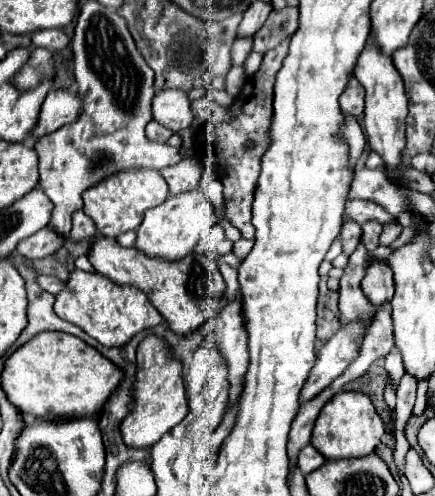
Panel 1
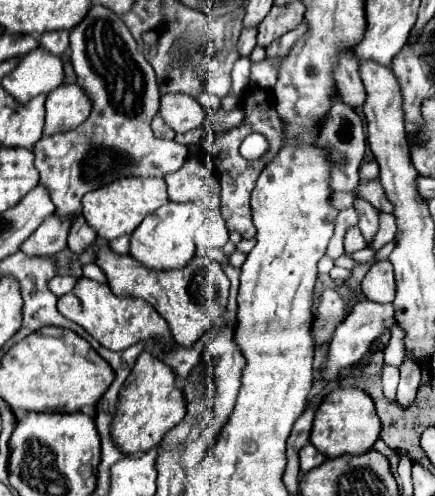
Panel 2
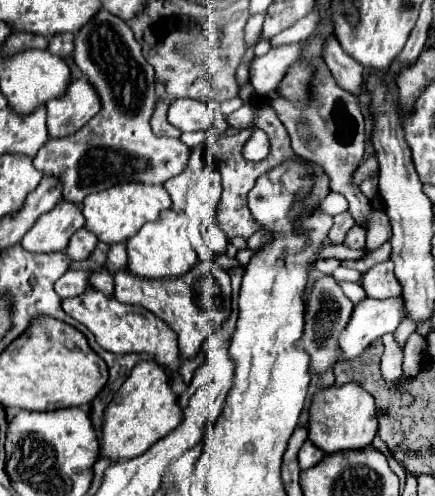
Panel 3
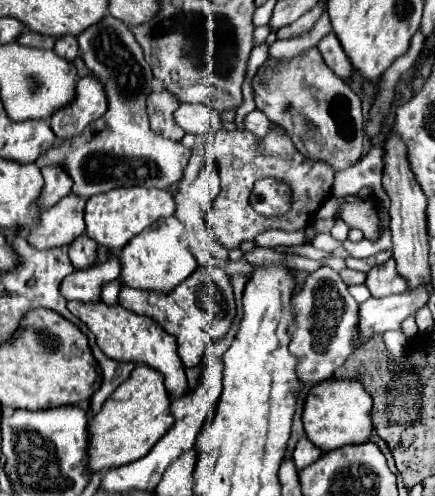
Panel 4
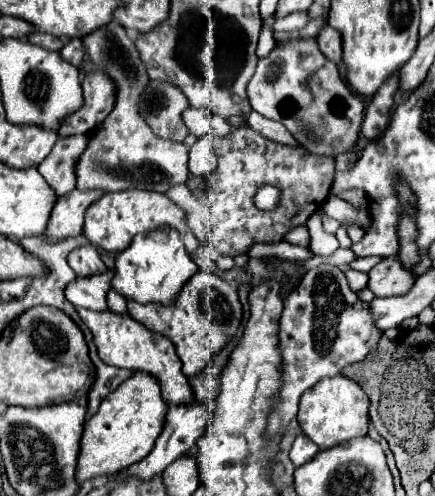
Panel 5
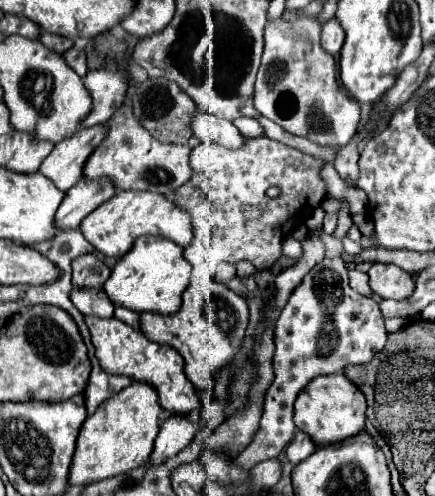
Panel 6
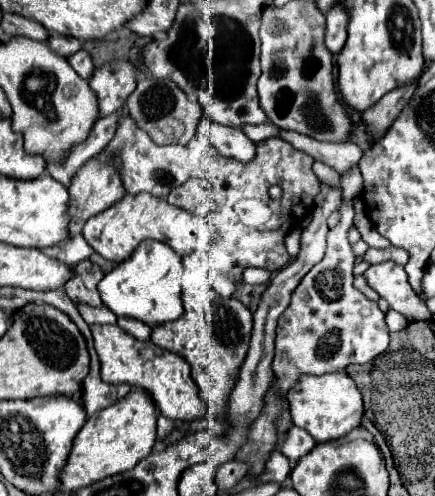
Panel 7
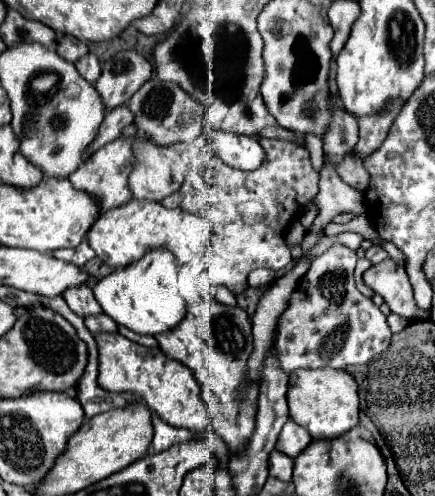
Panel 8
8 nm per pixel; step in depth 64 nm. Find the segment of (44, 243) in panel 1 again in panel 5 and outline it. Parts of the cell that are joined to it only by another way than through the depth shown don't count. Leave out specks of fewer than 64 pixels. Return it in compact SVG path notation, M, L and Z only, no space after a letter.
M74 188L66 196L60 196L60 200L56 202L52 216L48 220L46 236L52 242L64 240L68 236L78 236L82 232L84 212L88 210L88 206L92 206L92 202L100 200L100 196L104 196L104 194L106 192L100 192L100 190L80 192L78 188Z

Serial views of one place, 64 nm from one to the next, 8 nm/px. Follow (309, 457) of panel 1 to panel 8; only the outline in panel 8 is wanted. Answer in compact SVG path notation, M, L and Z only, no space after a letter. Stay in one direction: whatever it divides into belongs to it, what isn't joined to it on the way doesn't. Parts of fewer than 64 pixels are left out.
M288 420L280 432L280 440L276 442L276 450L294 458L310 444L310 440L312 440L312 436L308 434L308 430L296 426L294 420Z

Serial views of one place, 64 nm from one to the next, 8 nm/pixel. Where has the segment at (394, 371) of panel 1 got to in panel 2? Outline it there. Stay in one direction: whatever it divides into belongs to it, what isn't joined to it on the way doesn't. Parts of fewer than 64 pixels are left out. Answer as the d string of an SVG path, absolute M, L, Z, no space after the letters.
M394 326L390 330L390 342L384 352L384 362L392 366L400 366L404 358L404 330L400 326Z

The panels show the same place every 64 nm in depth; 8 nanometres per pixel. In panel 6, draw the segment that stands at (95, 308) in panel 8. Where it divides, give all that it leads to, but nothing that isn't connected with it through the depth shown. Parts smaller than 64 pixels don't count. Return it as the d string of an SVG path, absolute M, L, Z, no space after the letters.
M84 254L72 262L72 286L74 288L100 290L108 276L110 276L110 270L106 268L106 264L96 260L92 254Z

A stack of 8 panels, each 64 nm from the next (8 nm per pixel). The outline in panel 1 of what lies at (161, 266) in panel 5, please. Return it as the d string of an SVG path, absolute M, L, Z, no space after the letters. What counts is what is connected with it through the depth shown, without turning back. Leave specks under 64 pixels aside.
M200 190L186 192L180 196L170 196L164 204L146 210L144 220L136 230L138 236L134 248L144 252L144 256L178 262L194 250L200 236L200 226L204 226L206 222L214 222L214 210L210 200Z

